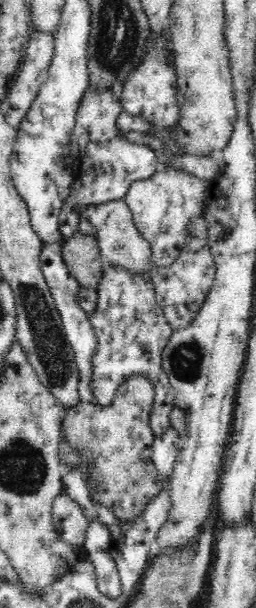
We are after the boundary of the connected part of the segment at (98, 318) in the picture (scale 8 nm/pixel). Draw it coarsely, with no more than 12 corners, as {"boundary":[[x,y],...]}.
{"boundary":[[103,267],[90,359],[97,404],[131,375],[154,387],[150,426],[170,427],[161,354],[174,328],[150,271]]}

